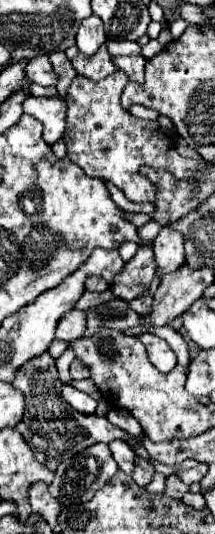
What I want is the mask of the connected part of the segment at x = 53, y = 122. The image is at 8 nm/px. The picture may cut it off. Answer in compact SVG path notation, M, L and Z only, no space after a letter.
M61 95L53 97L29 97L23 103L23 109L27 115L39 119L43 123L43 139L53 145L63 137L65 131L65 113L67 103Z

